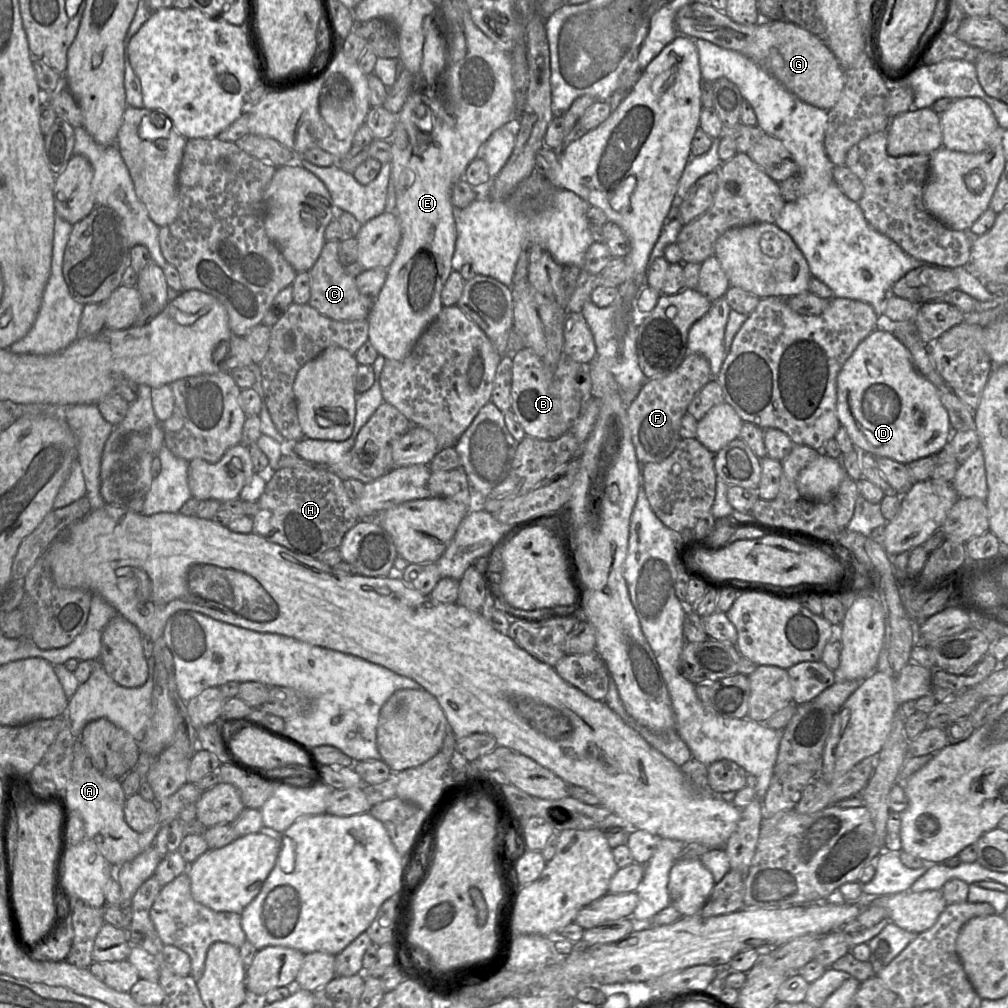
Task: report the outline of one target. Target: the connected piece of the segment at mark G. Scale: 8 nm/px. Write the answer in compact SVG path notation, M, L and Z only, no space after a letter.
M692 3L677 12L675 26L680 35L693 40L706 40L748 57L809 105L828 111L841 96L845 85L845 71L827 44L791 22L760 21L746 26L735 23L724 12L709 4Z

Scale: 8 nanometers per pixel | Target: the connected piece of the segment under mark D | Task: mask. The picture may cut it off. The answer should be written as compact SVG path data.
M887 326L872 331L842 366L837 376L837 417L855 447L905 465L937 455L948 442L950 420L936 387L916 369L908 349Z

